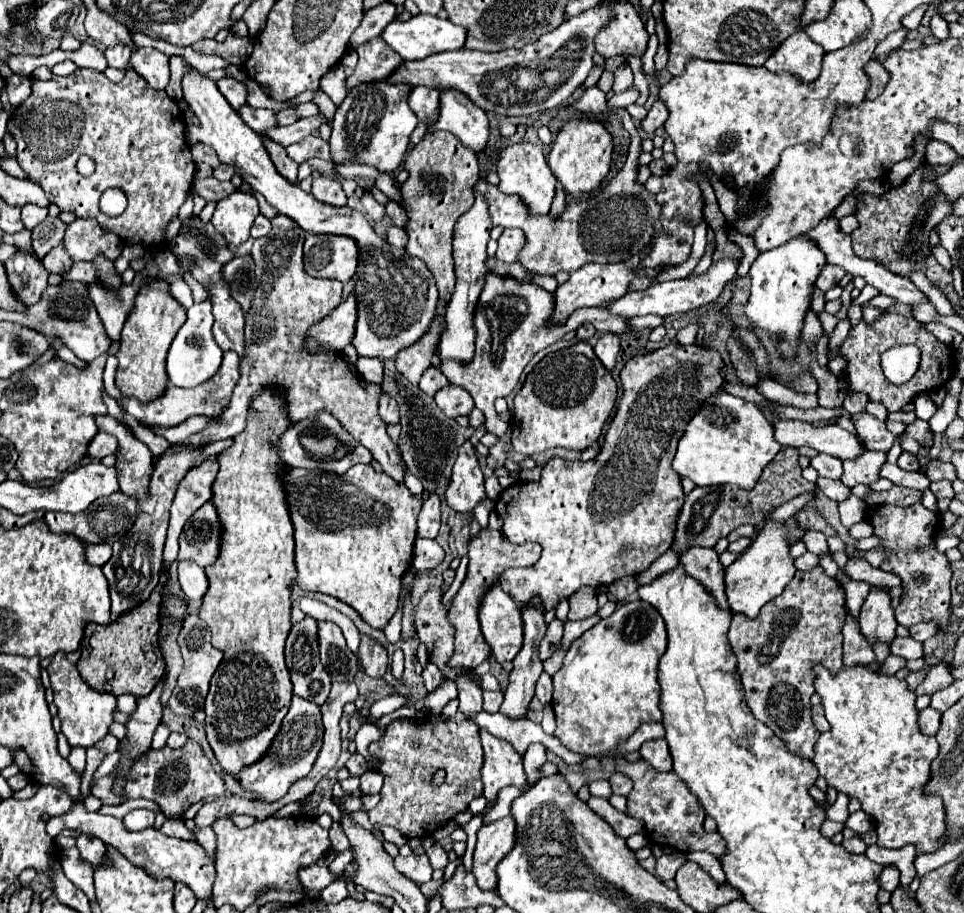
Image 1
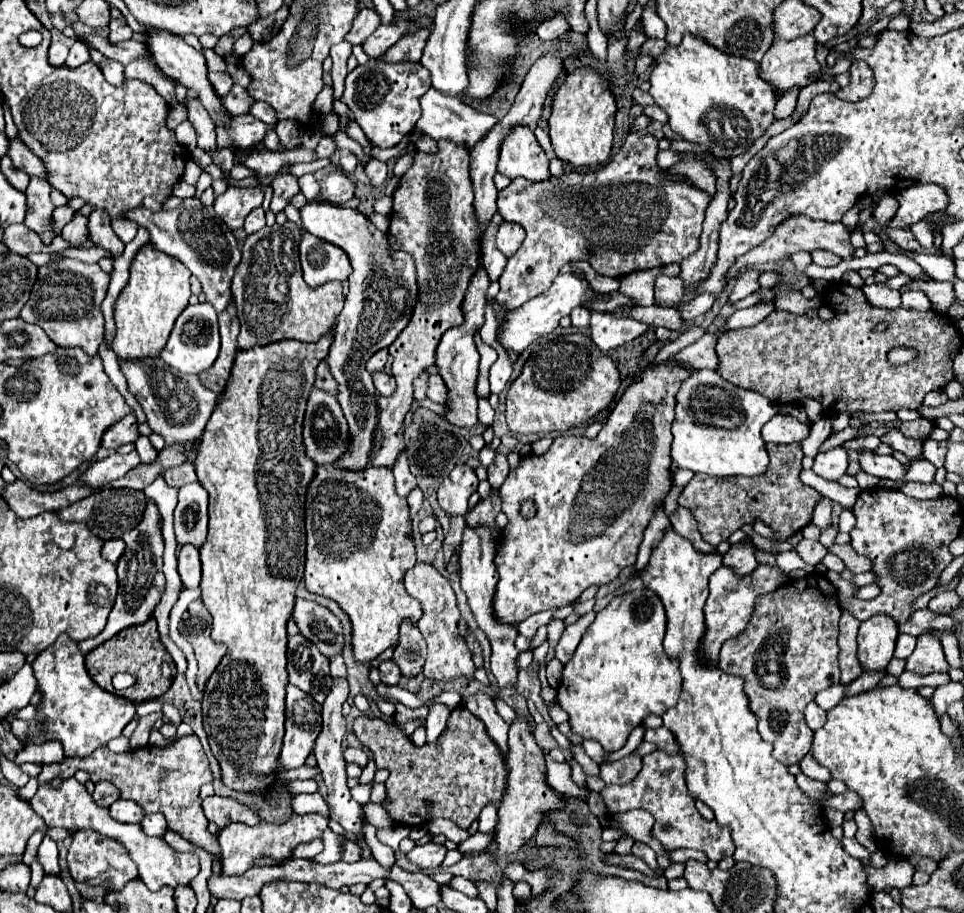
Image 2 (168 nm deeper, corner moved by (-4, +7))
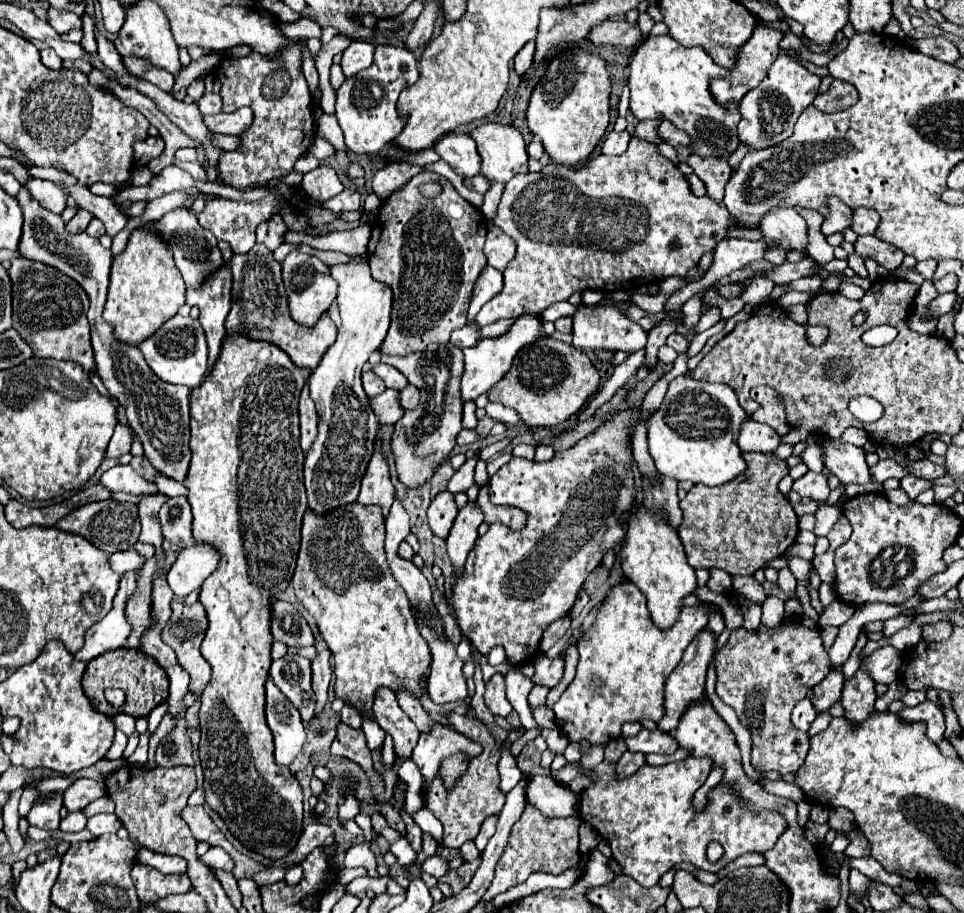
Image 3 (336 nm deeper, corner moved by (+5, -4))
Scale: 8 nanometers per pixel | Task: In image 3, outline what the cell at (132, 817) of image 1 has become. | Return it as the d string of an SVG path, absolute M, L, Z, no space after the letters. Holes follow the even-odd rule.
M95 814L93 818L89 818L87 822L87 830L93 836L103 836L103 834L117 834L117 830L121 828L121 822L115 814Z

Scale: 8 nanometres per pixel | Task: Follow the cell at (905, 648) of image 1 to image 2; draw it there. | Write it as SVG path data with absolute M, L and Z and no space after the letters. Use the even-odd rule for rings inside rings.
M898 635L894 657L906 659L914 651L914 647L916 647L916 637L912 637L912 635Z

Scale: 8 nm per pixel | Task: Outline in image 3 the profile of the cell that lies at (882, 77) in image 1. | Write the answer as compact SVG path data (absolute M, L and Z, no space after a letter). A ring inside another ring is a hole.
M833 80L831 88L825 94L819 94L815 98L813 106L819 108L821 112L839 112L839 110L847 110L849 106L853 106L857 98L859 94L853 84L843 82L843 80Z

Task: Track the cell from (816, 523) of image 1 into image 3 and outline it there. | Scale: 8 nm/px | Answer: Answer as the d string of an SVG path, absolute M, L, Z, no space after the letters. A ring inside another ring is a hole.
M761 452L743 454L743 456L747 462L745 474L735 478L733 482L727 482L727 484L715 486L715 488L695 484L687 492L687 496L679 502L679 506L683 510L683 524L679 528L679 538L685 546L689 564L695 570L713 566L713 568L721 568L729 574L753 574L755 570L765 568L767 562L783 556L783 552L795 542L795 538L799 534L797 514L795 514L791 502L787 500L787 496L783 496L777 488L781 478L789 474L787 462L775 454L761 454Z

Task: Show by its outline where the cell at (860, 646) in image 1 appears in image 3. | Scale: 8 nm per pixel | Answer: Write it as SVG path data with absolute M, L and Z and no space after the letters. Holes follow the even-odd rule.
M833 668L815 688L813 688L813 706L817 708L817 712L823 712L827 708L831 708L839 698L841 698L841 690L843 690L843 672Z

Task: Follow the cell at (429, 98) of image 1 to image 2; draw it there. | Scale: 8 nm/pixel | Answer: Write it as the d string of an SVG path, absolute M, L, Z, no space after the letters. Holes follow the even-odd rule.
M430 89L424 97L422 97L422 117L416 123L416 129L424 131L426 135L430 135L434 141L450 141L456 145L464 145L466 149L472 149L480 139L486 137L486 133L498 123L496 117L486 115L486 113L478 113L474 107L470 107L468 103L464 103L458 97L448 97L442 95L440 91Z

